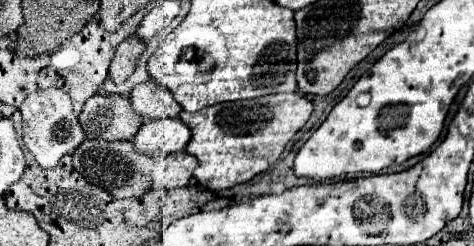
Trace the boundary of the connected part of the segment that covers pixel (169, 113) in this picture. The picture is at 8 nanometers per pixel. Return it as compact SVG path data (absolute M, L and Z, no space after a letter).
M154 80L134 86L130 92L130 102L132 102L132 108L144 120L176 118L182 112L182 108L176 104L172 92L154 84Z

